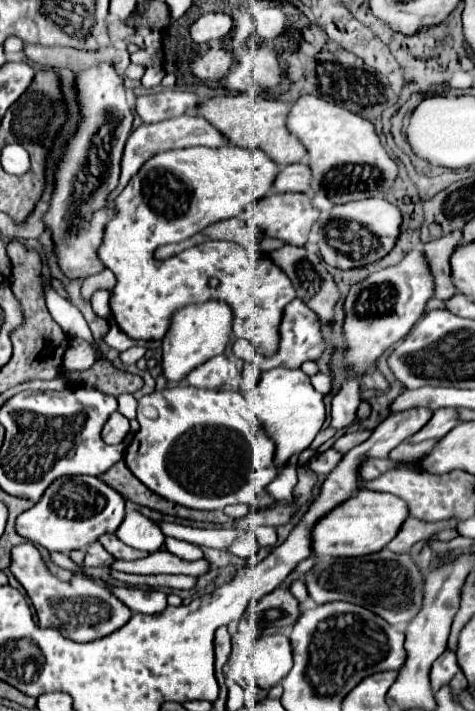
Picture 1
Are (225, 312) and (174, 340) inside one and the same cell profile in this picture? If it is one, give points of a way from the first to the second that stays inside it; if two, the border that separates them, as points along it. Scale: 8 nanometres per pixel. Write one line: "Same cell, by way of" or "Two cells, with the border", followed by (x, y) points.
Same cell, by way of (182, 346)

